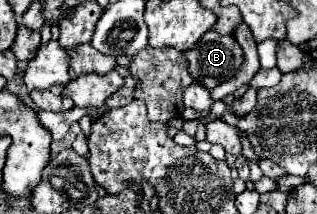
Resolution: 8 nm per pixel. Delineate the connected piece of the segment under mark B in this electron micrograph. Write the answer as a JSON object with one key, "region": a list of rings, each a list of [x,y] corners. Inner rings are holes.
{"region":[[[214,29],[204,33],[196,47],[186,51],[184,57],[188,61],[188,73],[206,89],[214,89],[230,79],[242,65],[242,49],[236,39],[222,37]]]}

